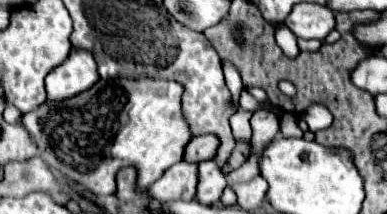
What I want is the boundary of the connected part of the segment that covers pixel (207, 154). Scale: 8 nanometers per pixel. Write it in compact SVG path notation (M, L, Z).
M212 134L192 138L192 140L186 144L186 150L184 150L184 158L182 158L182 160L184 160L184 162L212 160L214 154L216 154L216 148L218 148L218 138L214 138Z

